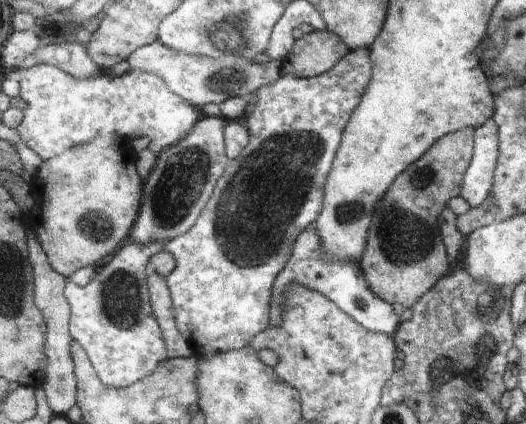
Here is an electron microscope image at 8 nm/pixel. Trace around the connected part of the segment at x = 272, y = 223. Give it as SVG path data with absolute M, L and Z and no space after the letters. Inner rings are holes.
M368 47L355 49L340 59L331 71L312 77L293 77L293 75L282 75L281 79L277 79L271 85L265 85L256 91L257 101L255 101L255 109L250 114L246 114L243 122L245 127L249 129L249 145L241 151L241 155L237 159L229 161L229 171L225 171L221 175L221 179L216 183L215 193L209 199L208 205L205 206L203 213L197 218L197 227L193 227L193 231L187 231L185 235L171 238L163 245L163 250L169 255L173 255L173 259L177 259L177 271L173 271L173 275L165 276L169 287L169 293L172 296L173 311L177 311L176 325L177 329L183 333L184 338L194 349L194 355L197 359L211 359L219 353L225 353L229 350L238 350L249 346L253 339L265 331L271 322L271 299L272 288L275 286L276 278L279 277L281 271L287 265L292 257L293 245L299 235L313 227L316 219L320 217L321 209L324 206L325 182L328 181L329 171L332 170L333 162L336 159L337 150L340 149L345 127L348 126L349 119L352 118L353 111L357 109L357 105L361 103L361 97L365 95L365 87L373 77L372 56L369 55Z

